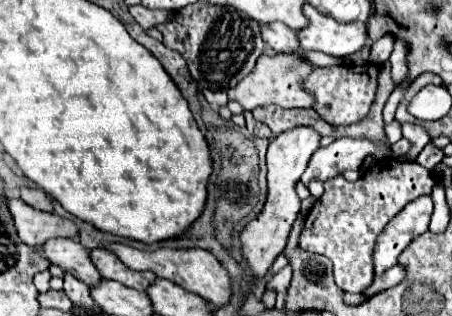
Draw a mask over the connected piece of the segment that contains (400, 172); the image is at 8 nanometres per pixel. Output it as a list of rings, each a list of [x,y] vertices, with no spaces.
[[[393,157],[379,161],[373,171],[367,171],[355,183],[349,183],[343,175],[337,175],[325,183],[325,193],[309,211],[299,245],[305,251],[331,257],[337,287],[349,293],[363,293],[373,281],[371,253],[377,235],[407,203],[431,193],[431,189],[433,179],[425,167],[415,161],[399,161]]]

